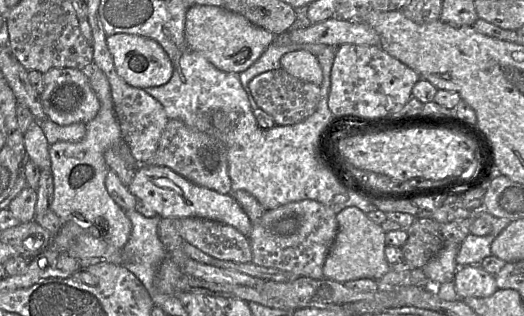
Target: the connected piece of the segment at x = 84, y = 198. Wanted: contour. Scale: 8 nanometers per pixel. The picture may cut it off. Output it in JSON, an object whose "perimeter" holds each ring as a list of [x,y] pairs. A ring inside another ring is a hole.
{"perimeter":[[[94,63],[82,71],[89,79],[100,108],[95,118],[86,124],[85,136],[80,141],[58,141],[49,147],[50,170],[53,178],[53,198],[49,210],[61,219],[62,225],[64,221],[73,220],[76,223],[90,223],[102,227],[105,230],[105,240],[121,249],[130,238],[132,224],[125,211],[106,190],[105,180],[109,168],[104,160],[104,153],[111,147],[117,149],[128,164],[139,164],[122,139],[108,78]]]}

